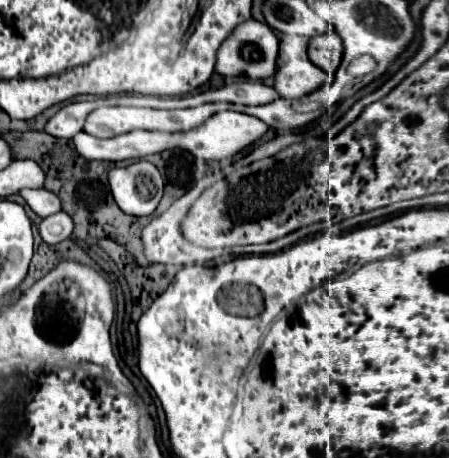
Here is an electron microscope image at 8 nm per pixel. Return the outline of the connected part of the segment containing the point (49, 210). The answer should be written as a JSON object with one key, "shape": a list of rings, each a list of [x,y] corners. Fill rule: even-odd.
{"shape":[[[41,188],[41,190],[21,190],[21,196],[25,198],[25,202],[31,206],[31,210],[39,218],[51,216],[51,214],[55,214],[55,212],[61,210],[59,198],[53,192],[45,190],[45,188]]]}

